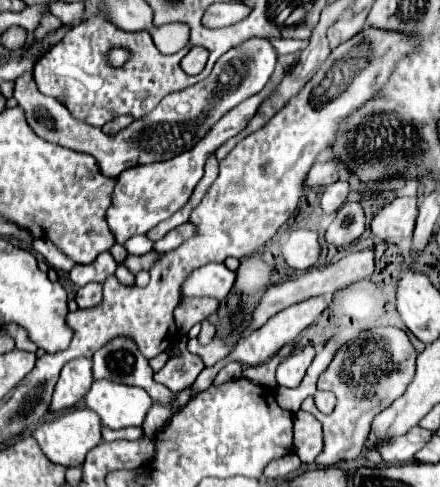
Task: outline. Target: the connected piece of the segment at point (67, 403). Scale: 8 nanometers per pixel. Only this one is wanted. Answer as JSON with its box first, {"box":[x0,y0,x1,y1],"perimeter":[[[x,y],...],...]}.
{"box":[50,358,92,412],"perimeter":[[[76,358],[68,362],[60,372],[50,412],[74,408],[86,396],[90,386],[92,386],[92,360]]]}

